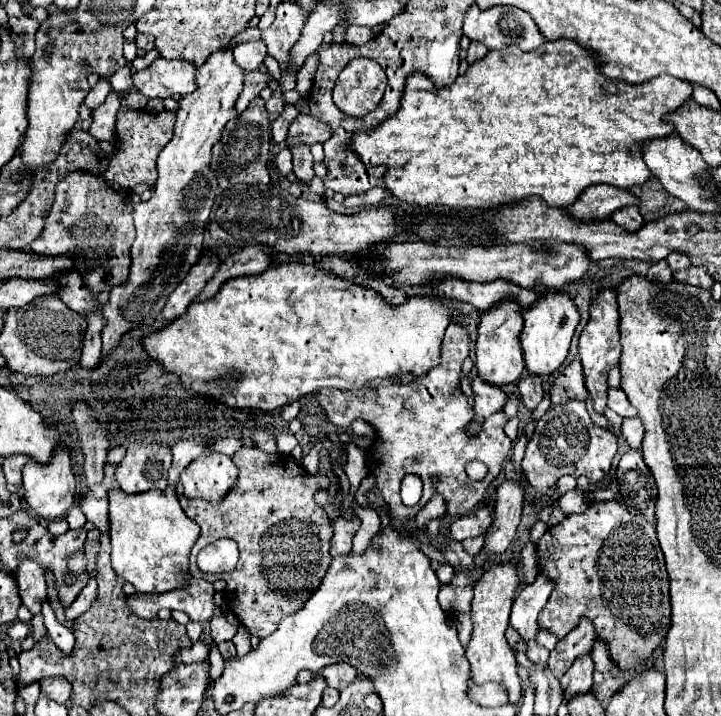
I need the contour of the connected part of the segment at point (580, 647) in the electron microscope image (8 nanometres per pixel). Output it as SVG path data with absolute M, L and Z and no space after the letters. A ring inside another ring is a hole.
M582 618L580 624L566 636L562 638L556 648L550 652L550 660L548 660L548 666L552 670L552 674L556 678L562 678L564 672L572 666L572 662L582 656L582 654L588 654L592 650L592 644L596 640L596 634L594 634L594 626L590 620Z

